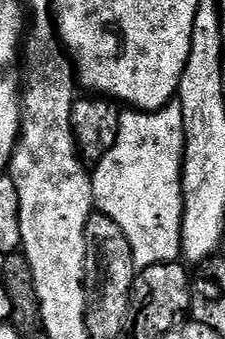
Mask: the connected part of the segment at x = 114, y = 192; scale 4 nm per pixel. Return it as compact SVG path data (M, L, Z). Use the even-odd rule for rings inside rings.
M172 100L156 111L127 109L119 116L117 142L92 172L96 210L121 226L133 249L136 270L149 265L176 262L182 254L185 190L183 167L186 160L186 128L180 100Z

